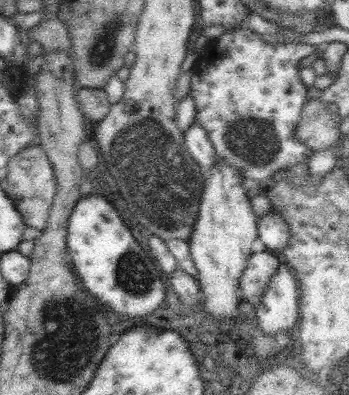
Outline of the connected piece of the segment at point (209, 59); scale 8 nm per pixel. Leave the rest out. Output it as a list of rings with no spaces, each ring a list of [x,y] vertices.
[[[242,24],[237,29],[232,29],[231,31],[220,34],[218,38],[210,42],[203,42],[203,49],[190,70],[190,92],[188,95],[192,96],[194,100],[194,108],[196,110],[195,122],[199,122],[206,128],[208,138],[213,144],[219,158],[223,158],[228,164],[235,166],[241,172],[246,183],[253,180],[261,181],[261,184],[271,183],[276,177],[282,175],[284,170],[299,162],[307,162],[313,155],[313,150],[309,149],[296,134],[297,124],[301,119],[301,114],[303,114],[304,105],[310,99],[308,97],[309,87],[303,83],[299,74],[300,69],[298,68],[298,62],[302,60],[302,58],[313,54],[316,48],[321,47],[322,46],[310,46],[308,44],[294,42],[292,42],[292,44],[270,44],[270,42],[264,42],[264,38],[262,38],[261,34],[252,31],[249,27],[246,27],[245,24]]]

